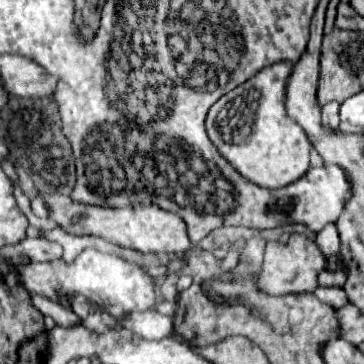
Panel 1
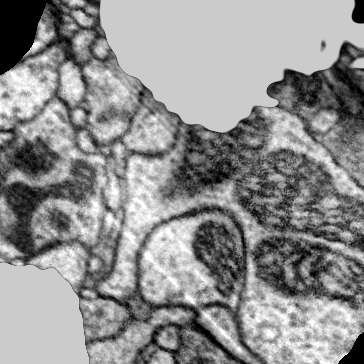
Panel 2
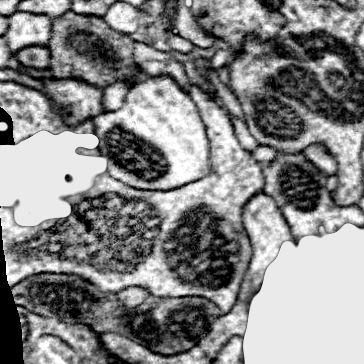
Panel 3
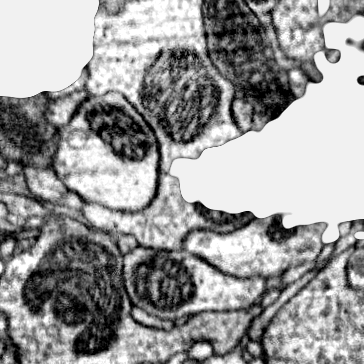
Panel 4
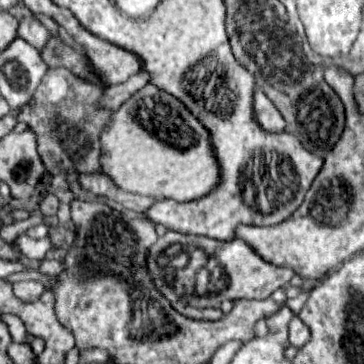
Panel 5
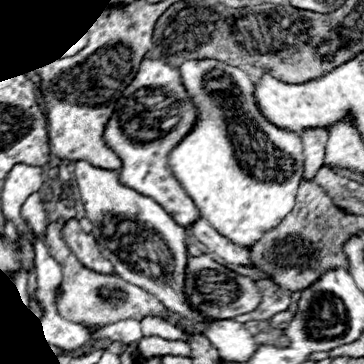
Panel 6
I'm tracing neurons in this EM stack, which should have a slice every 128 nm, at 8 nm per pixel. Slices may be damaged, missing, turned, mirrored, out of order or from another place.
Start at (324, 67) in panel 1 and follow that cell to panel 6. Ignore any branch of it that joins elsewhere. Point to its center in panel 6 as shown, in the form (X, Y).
(310, 233)

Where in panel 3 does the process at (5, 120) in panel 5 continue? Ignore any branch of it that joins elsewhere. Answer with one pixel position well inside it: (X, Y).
(99, 7)

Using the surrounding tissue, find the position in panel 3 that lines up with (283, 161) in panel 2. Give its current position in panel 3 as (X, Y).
(134, 258)

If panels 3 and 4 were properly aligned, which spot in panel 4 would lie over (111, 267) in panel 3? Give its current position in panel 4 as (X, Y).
(217, 87)

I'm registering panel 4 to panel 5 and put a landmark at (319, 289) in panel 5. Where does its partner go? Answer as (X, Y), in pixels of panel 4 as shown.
(280, 302)

